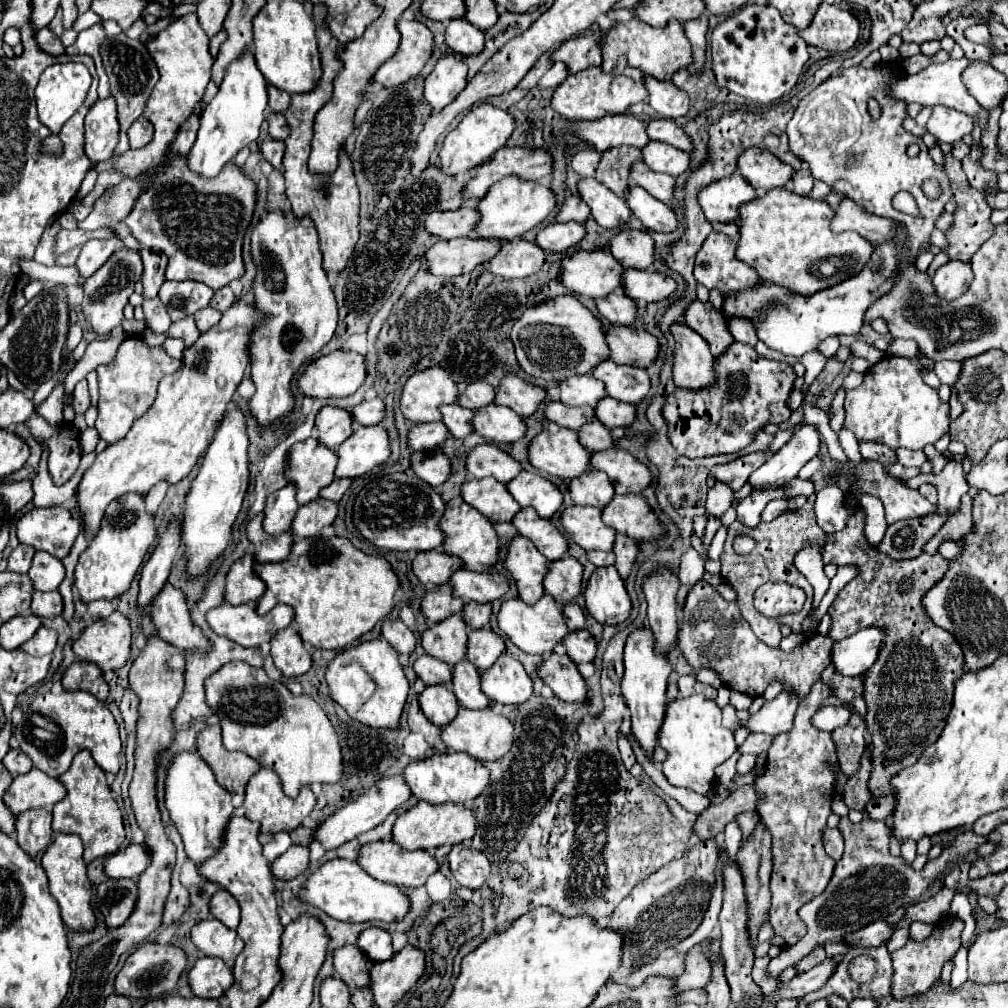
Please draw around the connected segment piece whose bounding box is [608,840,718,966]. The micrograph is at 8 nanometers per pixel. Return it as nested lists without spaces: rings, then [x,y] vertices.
[[[716,840],[698,842],[682,858],[672,860],[658,872],[642,880],[618,910],[614,910],[608,928],[624,932],[624,956],[622,966],[642,966],[652,962],[664,948],[688,938],[702,922],[704,912],[714,888],[718,868],[718,844]]]

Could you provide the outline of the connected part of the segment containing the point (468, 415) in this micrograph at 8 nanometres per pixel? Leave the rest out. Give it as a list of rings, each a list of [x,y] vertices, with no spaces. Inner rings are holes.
[[[450,404],[450,406],[442,406],[440,408],[442,412],[442,422],[446,424],[448,432],[454,436],[454,438],[466,438],[474,432],[472,428],[472,416],[474,412],[472,410],[466,410],[458,404]]]

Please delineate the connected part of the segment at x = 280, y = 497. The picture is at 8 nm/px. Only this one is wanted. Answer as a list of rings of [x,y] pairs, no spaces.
[[[288,484],[286,488],[274,492],[266,500],[264,508],[264,530],[272,536],[288,532],[290,522],[294,520],[294,514],[298,512],[298,502],[296,502],[296,490],[294,484]]]

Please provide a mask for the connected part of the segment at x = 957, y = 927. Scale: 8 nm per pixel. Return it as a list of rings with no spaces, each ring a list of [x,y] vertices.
[[[952,920],[948,930],[944,930],[942,926],[936,926],[926,942],[916,944],[916,942],[910,940],[904,948],[892,952],[890,958],[892,958],[892,966],[894,966],[894,984],[892,984],[894,998],[900,1000],[900,998],[916,994],[916,992],[926,992],[930,986],[934,986],[934,982],[940,980],[942,966],[948,960],[952,960],[956,950],[960,948],[962,930],[964,930],[964,922],[962,920]]]

